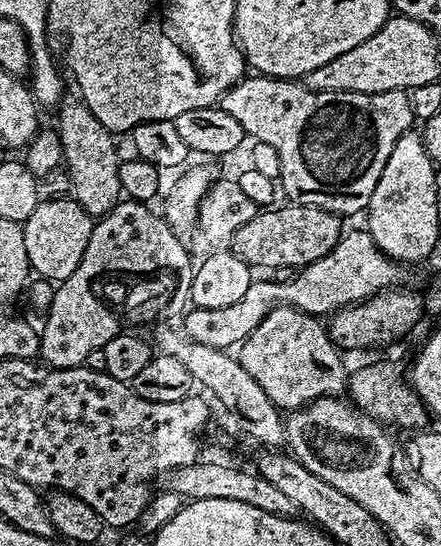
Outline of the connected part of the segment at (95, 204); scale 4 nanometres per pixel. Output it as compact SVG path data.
M69 88L64 94L59 104L55 129L61 138L64 167L69 174L72 197L91 217L104 216L115 208L123 194L119 170L121 158L117 156L114 135L89 110L76 88Z

